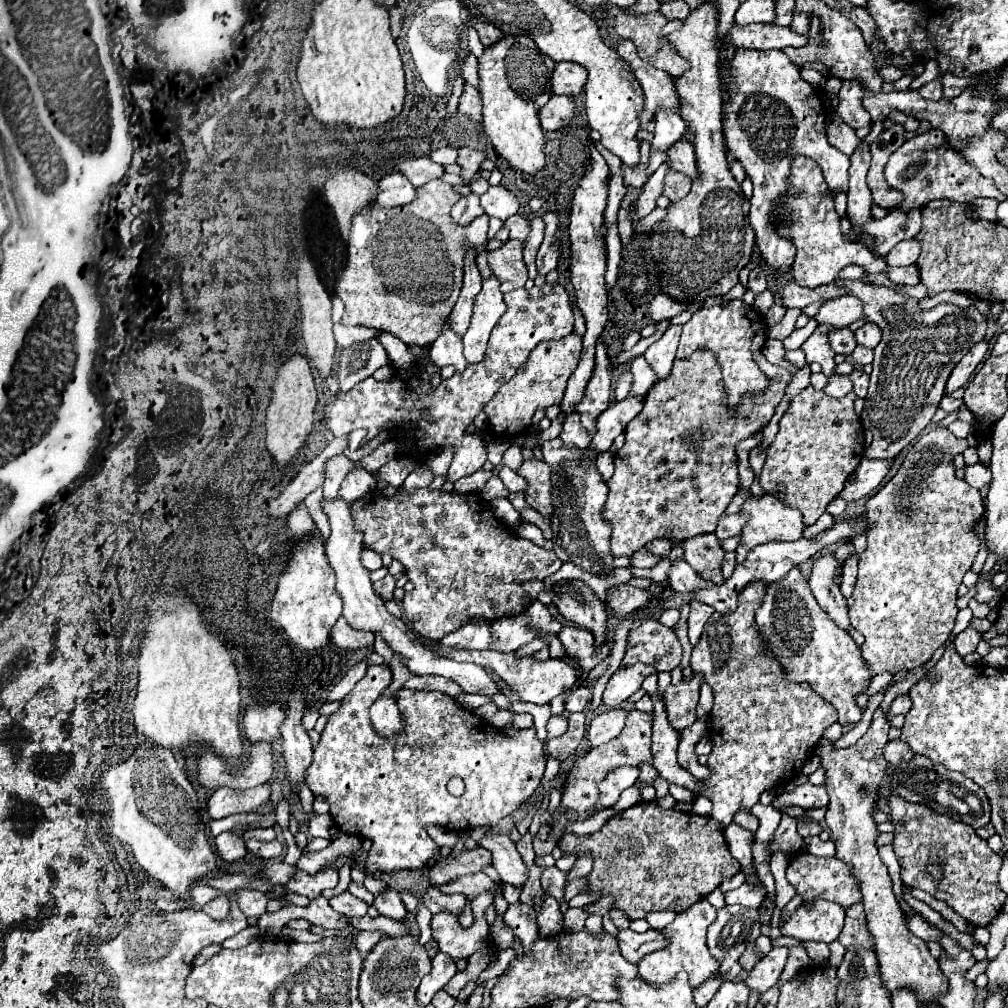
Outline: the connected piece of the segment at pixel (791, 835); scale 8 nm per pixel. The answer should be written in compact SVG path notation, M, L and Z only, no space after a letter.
M782 814L782 822L774 834L774 842L770 846L770 852L774 854L776 850L782 850L786 854L794 854L802 848L802 838L798 836L796 832L796 824L798 824L798 818L790 816L790 814Z

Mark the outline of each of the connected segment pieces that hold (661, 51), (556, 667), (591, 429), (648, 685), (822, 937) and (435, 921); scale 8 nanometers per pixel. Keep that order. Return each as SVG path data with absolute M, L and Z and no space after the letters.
M620 14L614 20L614 28L622 38L630 38L636 44L638 56L652 62L660 70L678 78L688 70L688 60L676 54L676 48L670 44L668 36L662 34L662 28L668 20L662 14Z
M453 650L442 652L444 657L456 660L457 662L470 662L480 666L486 666L494 670L508 686L520 694L520 700L534 702L534 704L546 704L554 696L568 692L578 682L578 670L574 664L570 664L570 658L548 658L544 662L536 660L534 656L516 658L514 652L498 652L498 650Z
M598 340L594 376L590 378L590 382L586 386L584 398L576 406L576 412L580 412L580 416L582 416L582 426L588 430L590 436L596 434L598 416L610 406L610 382L612 382L610 360L606 356L606 348L604 348L602 340Z
M656 674L648 676L642 684L642 688L654 698L654 728L652 728L652 754L654 754L654 768L658 774L668 780L670 784L684 786L688 790L702 792L704 782L694 778L688 770L684 770L676 762L676 748L678 748L678 732L668 726L664 704L658 700L658 688L656 688Z
M818 900L808 910L806 906L800 906L784 924L780 924L784 936L792 936L804 942L826 942L832 944L838 940L840 930L844 928L846 910L828 900Z
M480 894L472 900L474 924L466 930L458 924L458 918L448 912L432 916L432 936L438 942L440 950L446 952L452 960L466 960L476 950L482 950L488 944L488 924L486 908L492 904L492 894Z

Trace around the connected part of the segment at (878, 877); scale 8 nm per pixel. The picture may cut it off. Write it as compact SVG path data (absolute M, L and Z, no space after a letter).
M878 708L874 712L872 724L868 728L868 734L864 734L854 746L848 748L834 748L834 742L828 738L820 738L816 746L816 754L822 762L822 768L826 770L824 786L828 790L830 802L828 812L824 816L830 838L836 844L836 858L842 862L848 862L854 866L854 876L860 882L860 892L866 908L866 920L868 930L874 936L874 950L880 964L880 976L884 986L890 994L894 994L900 988L910 988L920 1004L936 1006L938 996L948 990L948 980L944 978L938 960L928 952L928 942L914 936L908 930L906 912L902 910L900 902L896 900L892 892L892 876L886 868L886 864L878 856L876 840L880 832L876 830L874 822L874 810L876 810L876 798L868 794L868 790L878 790L880 780L886 774L886 760L882 756L882 748L888 742L888 730L890 730L890 718Z

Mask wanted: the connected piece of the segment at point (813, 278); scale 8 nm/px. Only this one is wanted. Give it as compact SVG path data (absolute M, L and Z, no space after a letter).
M796 156L792 162L792 174L790 174L790 196L784 198L784 202L774 210L774 222L778 226L778 232L784 236L790 236L796 246L796 260L792 266L792 276L796 284L816 288L822 284L832 282L838 272L850 264L858 264L868 270L870 274L888 272L888 278L898 284L914 286L920 282L918 266L902 266L902 268L888 268L884 258L874 258L872 252L858 242L846 242L840 232L840 216L834 210L834 196L830 194L830 188L824 180L824 174L820 166L806 156Z

